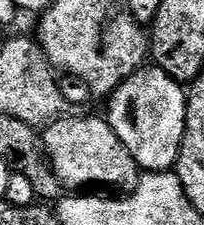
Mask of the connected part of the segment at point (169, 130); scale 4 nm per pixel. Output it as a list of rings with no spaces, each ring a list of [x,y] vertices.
[[[155,67],[136,69],[107,98],[108,125],[126,143],[137,165],[144,173],[167,173],[175,170],[176,160],[182,151],[182,139],[186,131],[185,86],[166,71]]]

